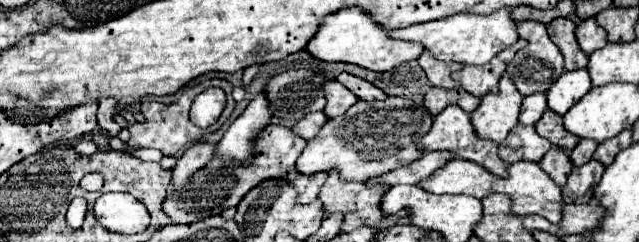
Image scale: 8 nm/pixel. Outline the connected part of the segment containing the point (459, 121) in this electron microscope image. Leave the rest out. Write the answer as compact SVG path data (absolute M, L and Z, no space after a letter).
M449 105L445 107L435 119L433 119L433 127L431 131L419 141L419 147L423 147L425 151L441 151L441 149L449 149L455 153L457 159L469 159L469 161L477 161L481 163L487 171L491 171L497 177L507 175L507 167L509 163L503 163L503 159L499 159L499 145L495 145L491 139L481 139L469 119L469 113L465 113L459 105Z

